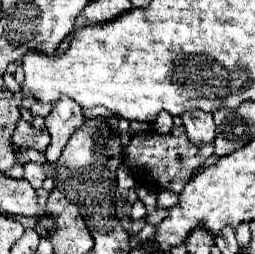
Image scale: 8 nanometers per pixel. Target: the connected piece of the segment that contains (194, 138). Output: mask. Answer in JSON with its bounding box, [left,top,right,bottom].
[182,112,216,144]

